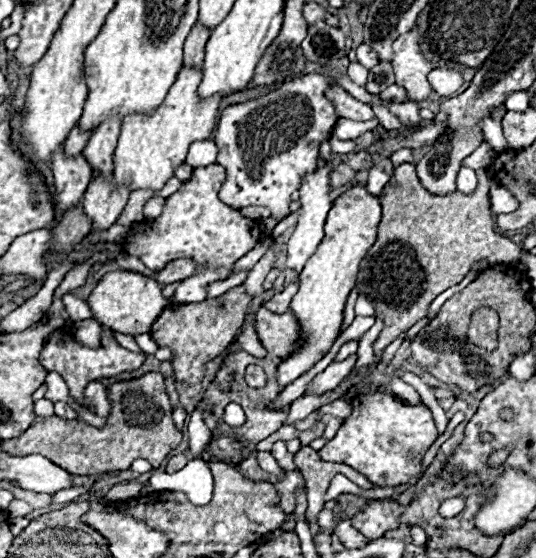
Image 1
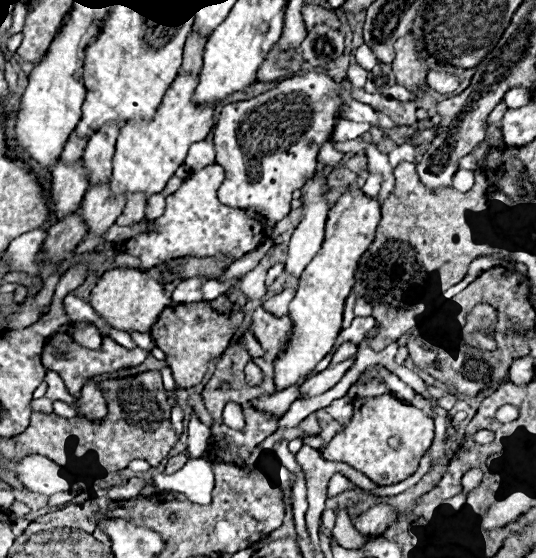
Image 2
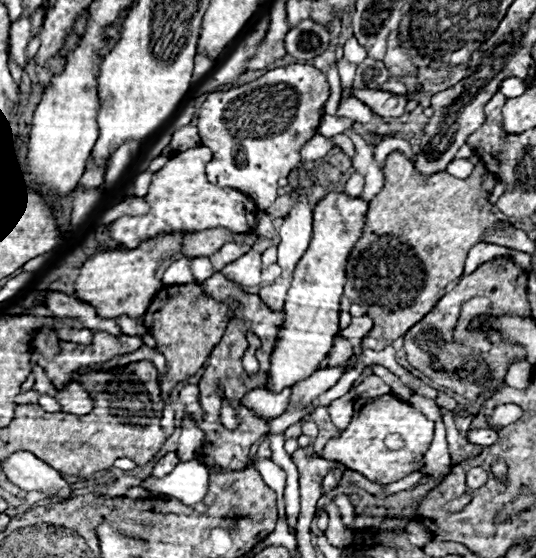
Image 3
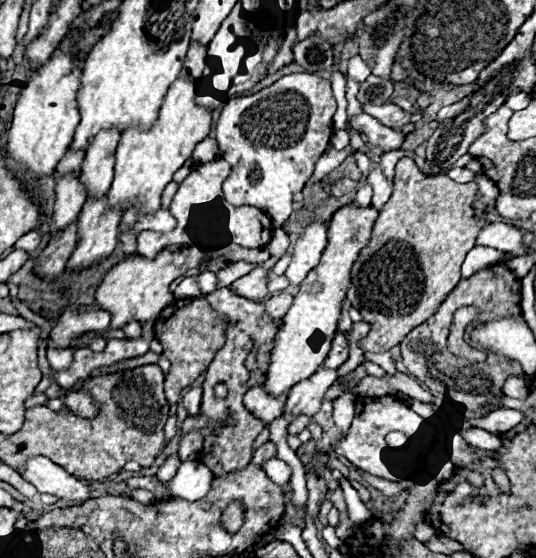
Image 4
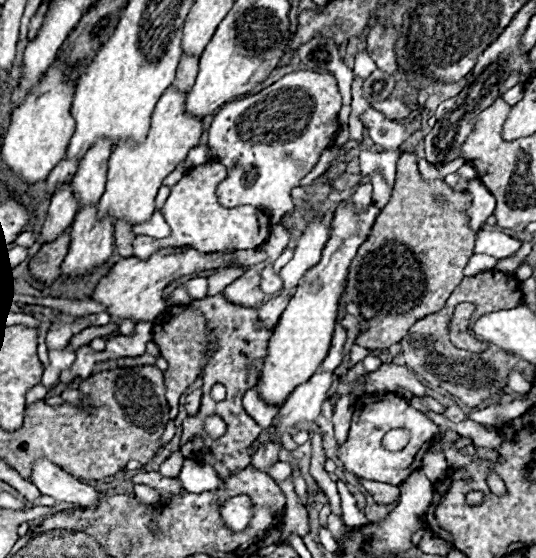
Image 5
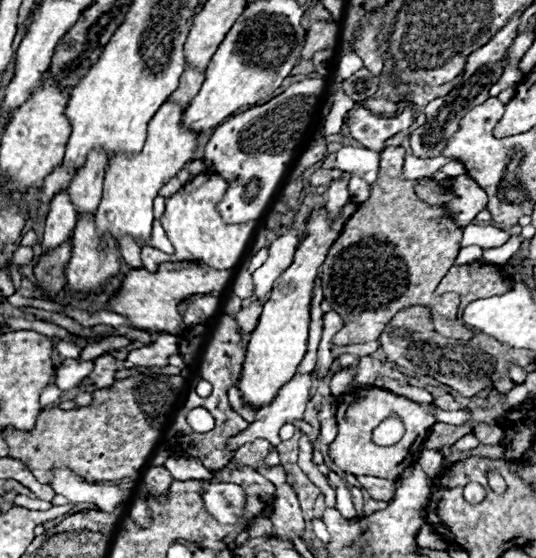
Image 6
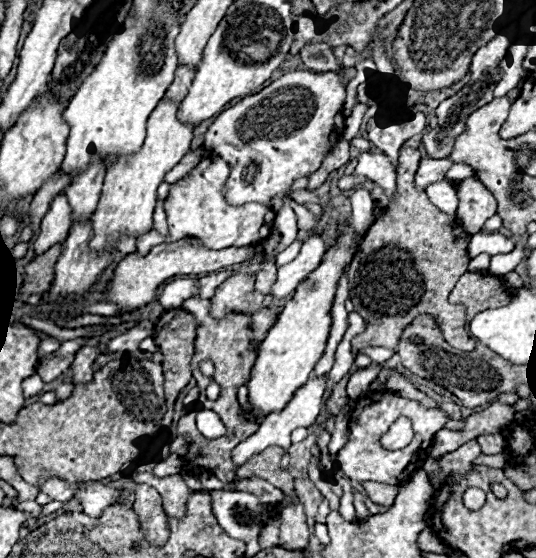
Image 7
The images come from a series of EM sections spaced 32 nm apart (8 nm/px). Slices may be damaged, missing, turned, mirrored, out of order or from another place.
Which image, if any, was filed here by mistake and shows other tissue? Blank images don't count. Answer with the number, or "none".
none

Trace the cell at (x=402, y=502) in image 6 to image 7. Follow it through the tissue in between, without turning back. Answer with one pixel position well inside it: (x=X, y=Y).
(x=379, y=557)

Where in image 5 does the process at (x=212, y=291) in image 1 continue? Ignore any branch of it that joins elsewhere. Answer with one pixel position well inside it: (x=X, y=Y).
(x=197, y=288)

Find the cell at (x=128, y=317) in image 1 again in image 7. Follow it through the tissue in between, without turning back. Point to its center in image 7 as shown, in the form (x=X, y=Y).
(x=135, y=284)

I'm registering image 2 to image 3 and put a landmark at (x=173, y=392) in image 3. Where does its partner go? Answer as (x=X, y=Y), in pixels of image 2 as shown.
(x=179, y=398)

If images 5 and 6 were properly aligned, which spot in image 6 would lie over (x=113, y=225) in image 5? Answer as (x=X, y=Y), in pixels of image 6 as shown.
(x=115, y=233)

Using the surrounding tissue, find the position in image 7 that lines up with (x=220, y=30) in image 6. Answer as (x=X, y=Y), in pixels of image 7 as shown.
(x=211, y=23)

